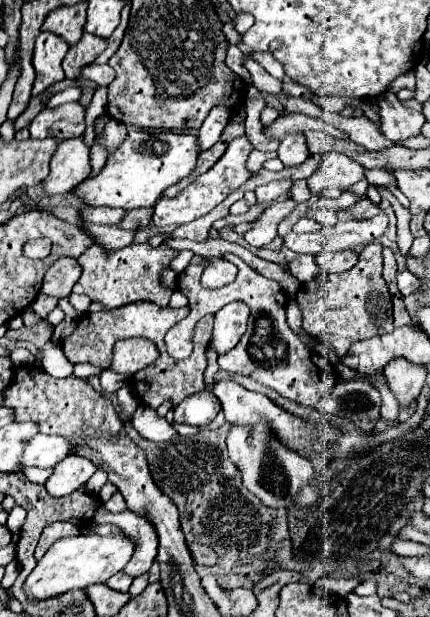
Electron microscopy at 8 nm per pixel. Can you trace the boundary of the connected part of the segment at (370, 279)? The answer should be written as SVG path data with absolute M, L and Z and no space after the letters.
M368 244L358 254L356 266L348 272L320 272L310 282L302 284L300 292L296 294L296 302L304 316L302 328L308 334L324 340L324 344L332 344L340 356L344 356L356 340L392 332L392 300L382 278L382 246Z

